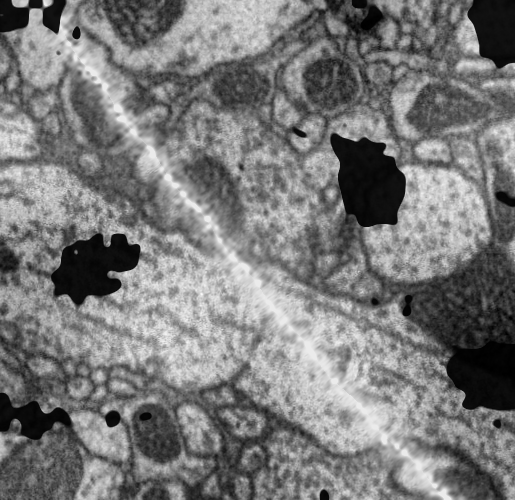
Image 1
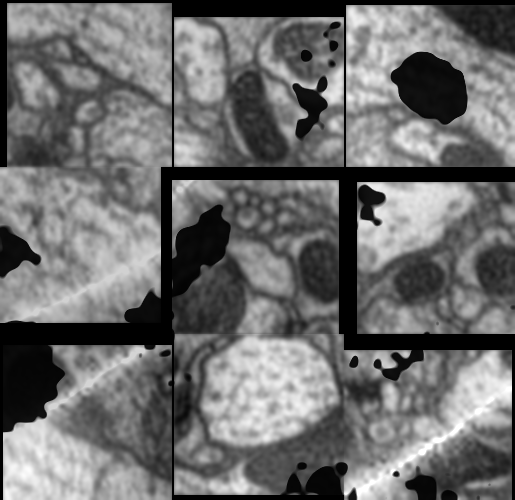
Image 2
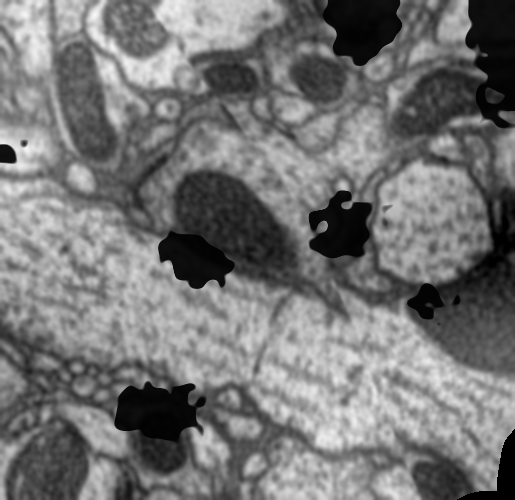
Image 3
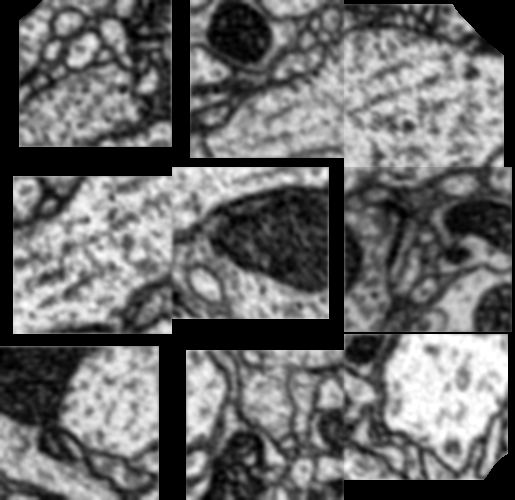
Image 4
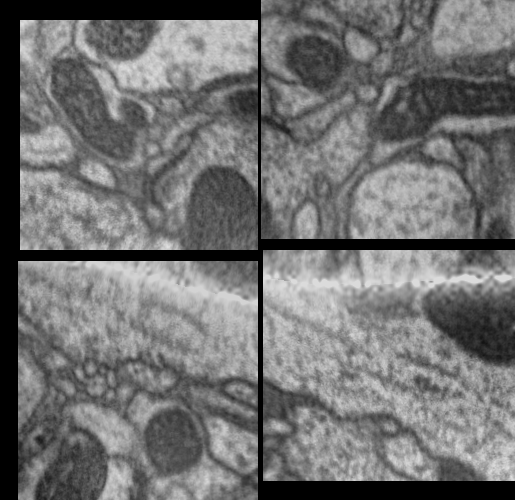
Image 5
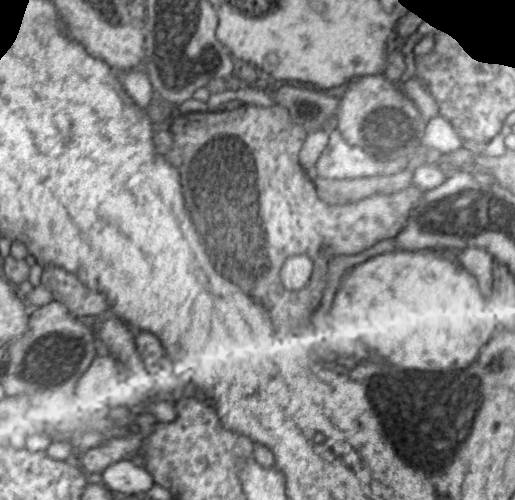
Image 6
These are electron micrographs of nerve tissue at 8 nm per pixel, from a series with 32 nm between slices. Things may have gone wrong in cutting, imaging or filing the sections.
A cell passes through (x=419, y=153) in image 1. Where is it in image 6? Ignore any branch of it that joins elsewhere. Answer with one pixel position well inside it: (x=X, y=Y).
(x=477, y=261)

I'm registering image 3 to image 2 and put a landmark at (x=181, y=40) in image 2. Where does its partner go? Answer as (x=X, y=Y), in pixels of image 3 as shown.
(x=9, y=4)

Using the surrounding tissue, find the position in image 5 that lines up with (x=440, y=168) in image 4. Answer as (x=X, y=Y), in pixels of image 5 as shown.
(x=97, y=195)

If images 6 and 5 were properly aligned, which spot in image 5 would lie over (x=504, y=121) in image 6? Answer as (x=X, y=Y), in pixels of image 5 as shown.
(x=403, y=4)

